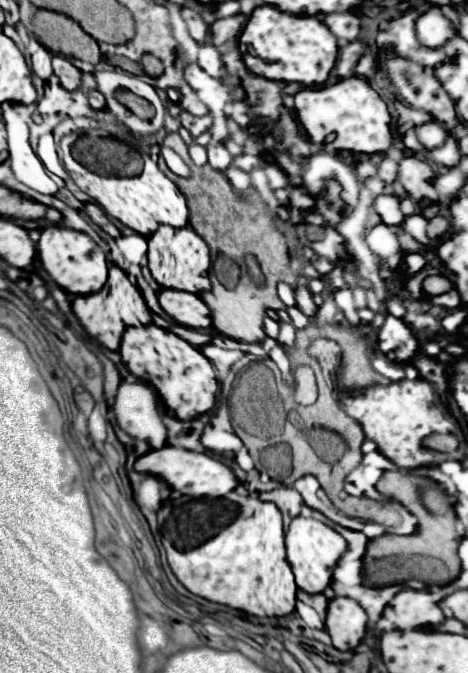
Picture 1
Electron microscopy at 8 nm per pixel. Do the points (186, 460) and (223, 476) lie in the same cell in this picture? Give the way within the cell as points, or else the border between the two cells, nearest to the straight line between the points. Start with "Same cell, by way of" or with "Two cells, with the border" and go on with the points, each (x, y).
Same cell, by way of (201, 477)

